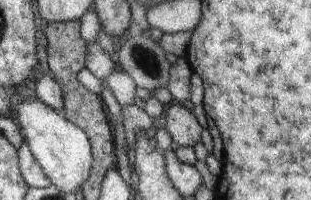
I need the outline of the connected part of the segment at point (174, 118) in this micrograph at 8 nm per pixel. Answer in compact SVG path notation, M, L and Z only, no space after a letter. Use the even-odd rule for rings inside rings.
M172 105L161 117L162 126L173 138L175 146L192 147L200 142L201 127L186 107Z

